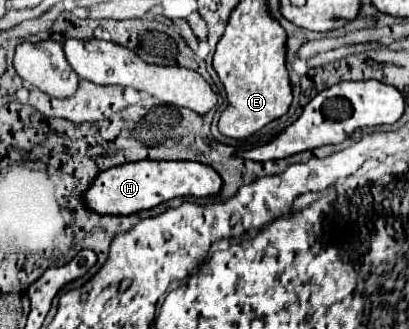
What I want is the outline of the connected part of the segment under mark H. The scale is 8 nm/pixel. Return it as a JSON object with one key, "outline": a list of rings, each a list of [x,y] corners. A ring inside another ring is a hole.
{"outline":[[[135,161],[111,167],[93,181],[85,193],[85,203],[91,211],[103,215],[131,215],[143,209],[151,209],[173,197],[209,197],[219,195],[223,179],[219,173],[197,161]]]}

